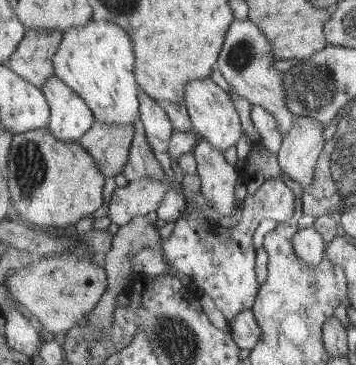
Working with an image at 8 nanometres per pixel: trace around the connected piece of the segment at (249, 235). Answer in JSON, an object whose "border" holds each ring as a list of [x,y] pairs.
{"border":[[[264,183],[253,194],[244,197],[241,218],[230,227],[228,242],[219,238],[219,229],[210,229],[192,213],[183,212],[175,222],[171,235],[163,240],[164,253],[172,266],[191,279],[194,289],[208,295],[223,313],[227,322],[236,319],[244,310],[252,310],[261,288],[257,280],[257,249],[254,249],[254,233],[266,215],[270,183]]]}

